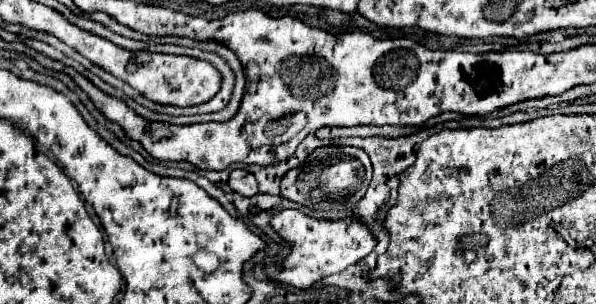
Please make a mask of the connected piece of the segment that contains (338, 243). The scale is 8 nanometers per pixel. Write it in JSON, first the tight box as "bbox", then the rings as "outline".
{"bbox":[269,210,377,288],"outline":[[[281,210],[271,218],[271,226],[283,240],[291,242],[291,254],[281,264],[271,266],[269,272],[275,274],[277,280],[297,288],[311,288],[315,282],[343,272],[347,266],[365,258],[377,244],[369,226],[359,218],[343,218],[333,222],[311,218],[301,210]]]}

